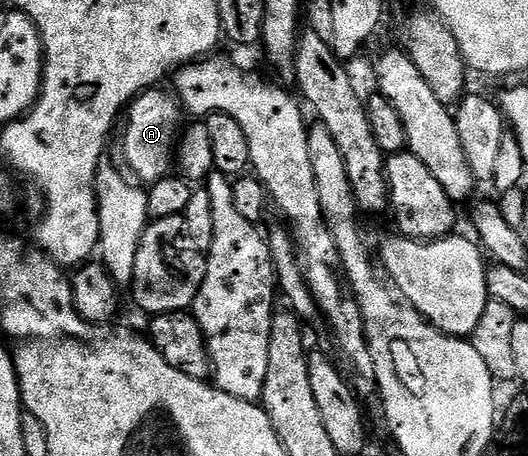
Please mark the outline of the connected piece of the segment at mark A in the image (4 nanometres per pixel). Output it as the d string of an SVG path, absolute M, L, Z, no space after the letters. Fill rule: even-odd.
M145 90L132 101L124 124L124 160L127 171L141 185L147 186L169 175L174 168L174 153L182 132L182 109L173 93Z

